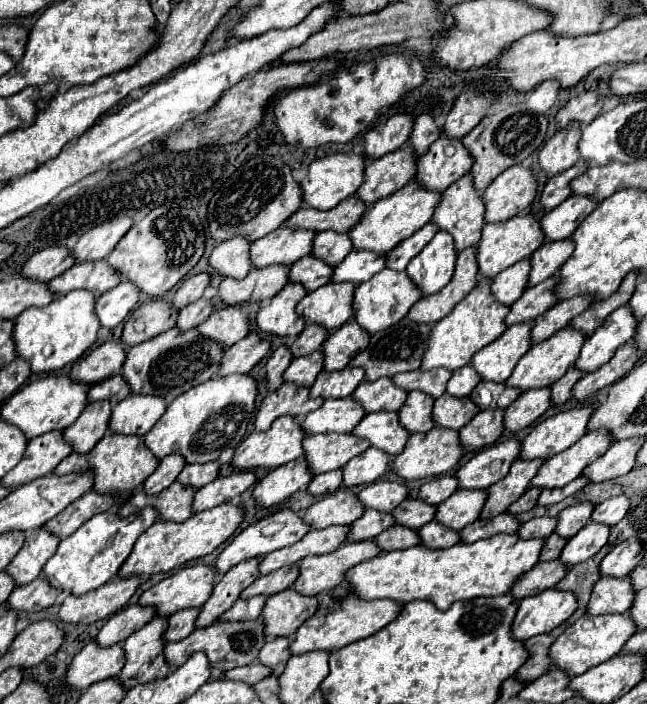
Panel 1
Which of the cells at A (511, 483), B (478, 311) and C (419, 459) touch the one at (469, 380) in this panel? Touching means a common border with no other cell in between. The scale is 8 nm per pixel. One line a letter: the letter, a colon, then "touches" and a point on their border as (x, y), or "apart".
A: apart
B: touches (461, 367)
C: apart

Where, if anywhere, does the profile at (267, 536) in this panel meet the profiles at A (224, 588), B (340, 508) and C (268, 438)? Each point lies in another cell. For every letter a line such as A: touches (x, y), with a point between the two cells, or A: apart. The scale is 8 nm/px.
A: touches (239, 563)
B: touches (304, 522)
C: apart

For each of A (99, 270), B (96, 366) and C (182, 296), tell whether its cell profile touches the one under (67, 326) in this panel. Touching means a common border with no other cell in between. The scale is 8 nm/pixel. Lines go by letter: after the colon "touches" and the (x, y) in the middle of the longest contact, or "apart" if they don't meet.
A: touches (77, 289)
B: touches (80, 358)
C: apart

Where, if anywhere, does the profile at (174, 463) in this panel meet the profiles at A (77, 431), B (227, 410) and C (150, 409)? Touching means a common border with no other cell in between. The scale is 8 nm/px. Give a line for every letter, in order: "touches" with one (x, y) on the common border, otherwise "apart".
A: apart
B: touches (175, 453)
C: apart

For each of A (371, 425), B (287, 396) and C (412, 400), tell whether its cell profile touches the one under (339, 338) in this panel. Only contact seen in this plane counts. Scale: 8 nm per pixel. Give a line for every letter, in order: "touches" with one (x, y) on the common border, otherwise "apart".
A: apart
B: apart
C: apart

